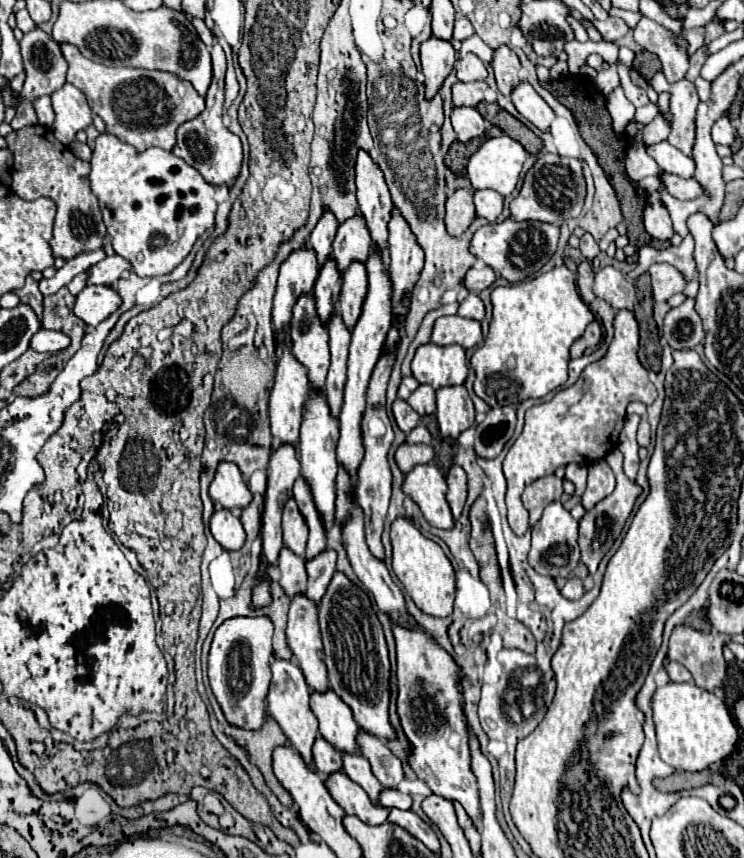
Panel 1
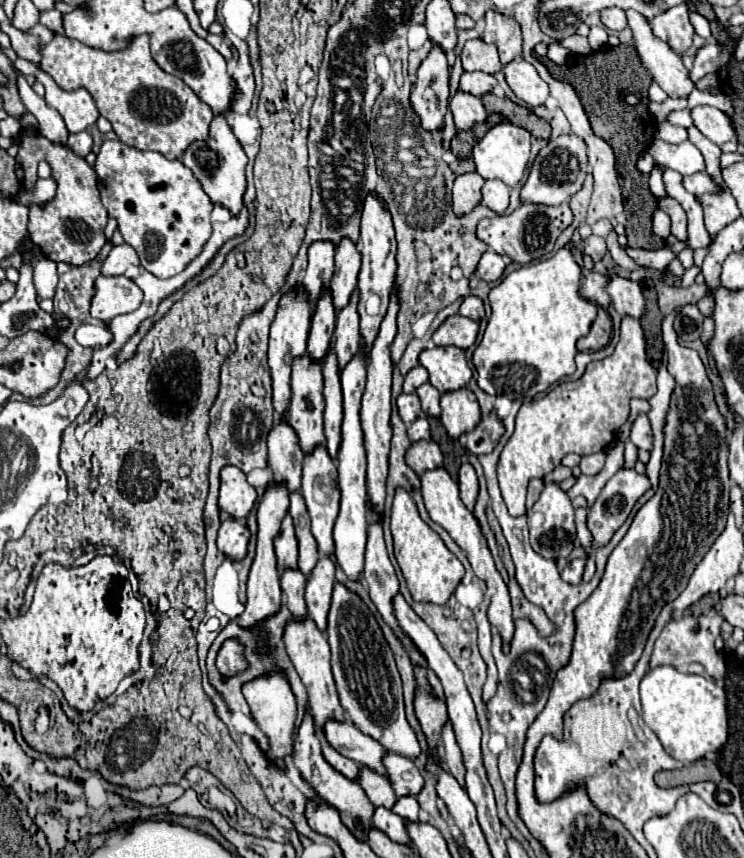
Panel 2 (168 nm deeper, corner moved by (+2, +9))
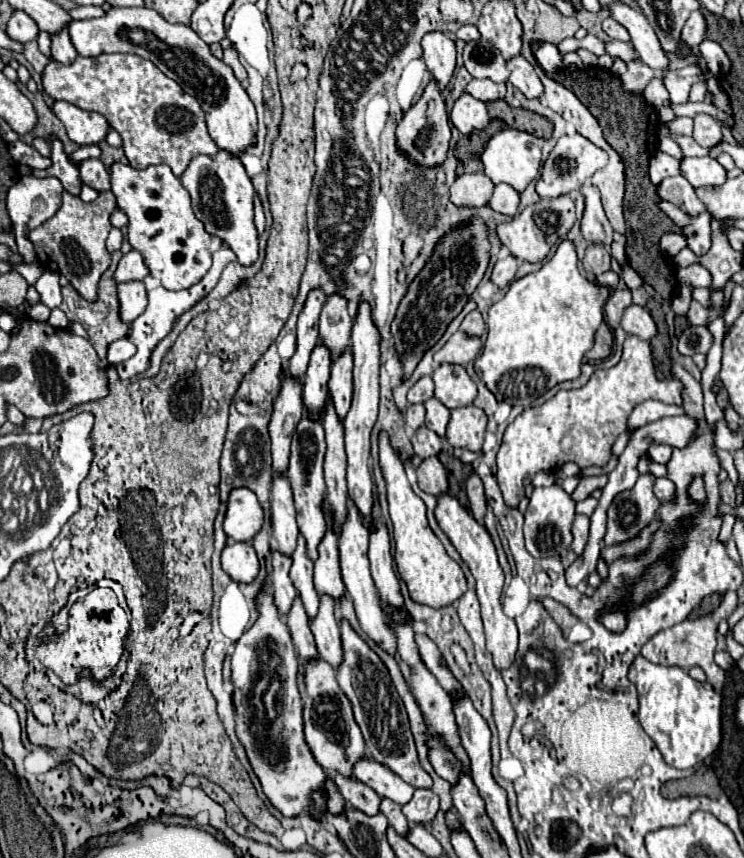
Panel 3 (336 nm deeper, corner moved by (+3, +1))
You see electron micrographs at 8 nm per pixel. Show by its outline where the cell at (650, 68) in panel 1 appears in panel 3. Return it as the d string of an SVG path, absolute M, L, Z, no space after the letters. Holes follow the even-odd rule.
M563 67L555 73L549 73L549 77L565 85L569 91L573 91L579 97L579 101L597 117L607 143L621 155L625 163L625 177L627 177L625 223L633 235L633 243L629 243L629 249L627 249L629 265L641 275L645 283L649 283L665 301L671 303L673 293L677 291L677 275L675 275L677 267L659 249L659 239L663 233L671 233L679 229L661 209L657 209L655 213L655 199L659 197L657 197L655 185L649 181L649 161L655 155L657 145L659 145L657 111L643 97L625 93L621 87L621 81L615 79L611 73L607 73L603 67L585 67L579 71L569 71ZM633 101L635 101L635 113L633 113Z

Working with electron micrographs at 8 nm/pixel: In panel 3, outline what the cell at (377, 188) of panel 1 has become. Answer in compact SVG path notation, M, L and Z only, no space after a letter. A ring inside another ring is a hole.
M359 303L359 313L353 323L351 335L351 349L353 349L353 403L343 421L345 425L345 449L347 449L347 485L349 485L349 499L357 505L363 525L369 529L369 513L373 513L373 477L369 469L369 435L377 421L377 405L379 405L379 333L371 321L369 303Z

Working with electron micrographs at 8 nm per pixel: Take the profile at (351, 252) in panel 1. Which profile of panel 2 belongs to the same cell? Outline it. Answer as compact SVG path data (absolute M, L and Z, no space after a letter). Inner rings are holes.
M342 237L342 245L336 245L336 267L334 267L334 277L330 281L330 291L336 311L348 303L350 293L358 285L360 261L362 255L356 249L356 243L350 241L348 237Z

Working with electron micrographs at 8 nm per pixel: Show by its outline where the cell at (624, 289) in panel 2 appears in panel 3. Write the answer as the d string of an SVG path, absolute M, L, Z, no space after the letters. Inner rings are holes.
M631 305L625 309L623 319L621 319L621 327L625 329L625 333L637 335L643 341L651 341L657 335L657 325L655 325L653 317L649 315L647 309L643 309L639 305Z

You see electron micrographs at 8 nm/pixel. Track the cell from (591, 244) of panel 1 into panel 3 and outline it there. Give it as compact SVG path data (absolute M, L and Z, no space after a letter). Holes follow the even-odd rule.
M603 245L587 247L587 253L583 257L583 267L585 267L585 271L591 271L595 275L609 271L609 267L611 267L609 251Z

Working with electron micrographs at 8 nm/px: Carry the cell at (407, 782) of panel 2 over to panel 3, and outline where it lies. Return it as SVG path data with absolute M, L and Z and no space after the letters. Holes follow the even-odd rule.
M417 789L413 799L403 805L403 813L409 821L409 825L429 825L439 811L439 797L429 789Z

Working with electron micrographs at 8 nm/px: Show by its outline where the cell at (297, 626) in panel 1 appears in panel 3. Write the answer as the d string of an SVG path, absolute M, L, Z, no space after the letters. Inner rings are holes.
M317 659L313 663L307 665L305 669L305 701L303 701L303 719L305 719L305 739L307 745L311 747L311 753L315 757L315 761L323 767L323 769L333 769L335 773L343 775L343 777L353 777L353 765L361 759L367 757L365 753L365 743L359 731L359 725L353 719L353 707L351 701L345 697L345 693L341 691L335 671L329 663L325 663L323 659Z

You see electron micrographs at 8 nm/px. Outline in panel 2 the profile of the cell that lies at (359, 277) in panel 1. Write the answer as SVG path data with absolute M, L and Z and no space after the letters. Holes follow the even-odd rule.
M354 289L350 297L350 305L336 315L336 331L334 331L334 351L338 355L338 365L344 365L352 359L352 355L360 347L360 333L358 333L358 289Z

